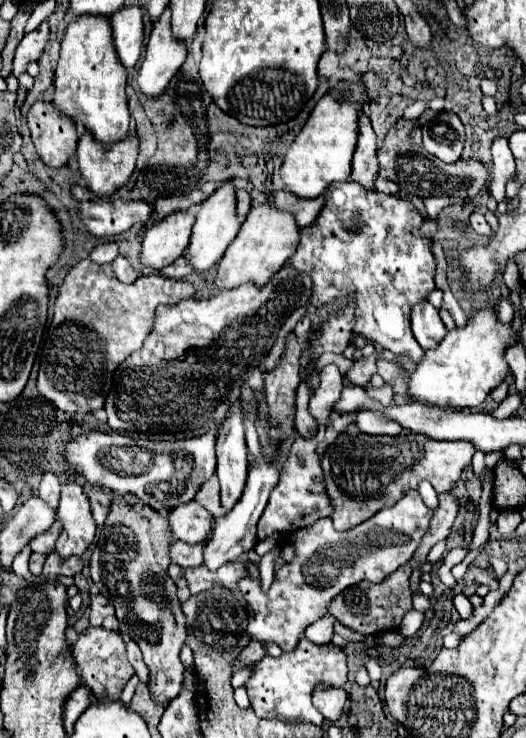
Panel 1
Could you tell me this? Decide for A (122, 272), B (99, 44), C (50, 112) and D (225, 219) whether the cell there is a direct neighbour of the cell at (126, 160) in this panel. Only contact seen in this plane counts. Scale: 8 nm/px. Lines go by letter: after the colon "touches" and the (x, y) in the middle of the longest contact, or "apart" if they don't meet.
A: apart
B: touches (102, 141)
C: touches (77, 143)
D: apart

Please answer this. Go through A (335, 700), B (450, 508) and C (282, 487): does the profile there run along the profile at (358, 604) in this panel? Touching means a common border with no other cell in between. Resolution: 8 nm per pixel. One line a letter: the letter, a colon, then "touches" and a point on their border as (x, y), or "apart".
A: apart
B: touches (409, 578)
C: apart

